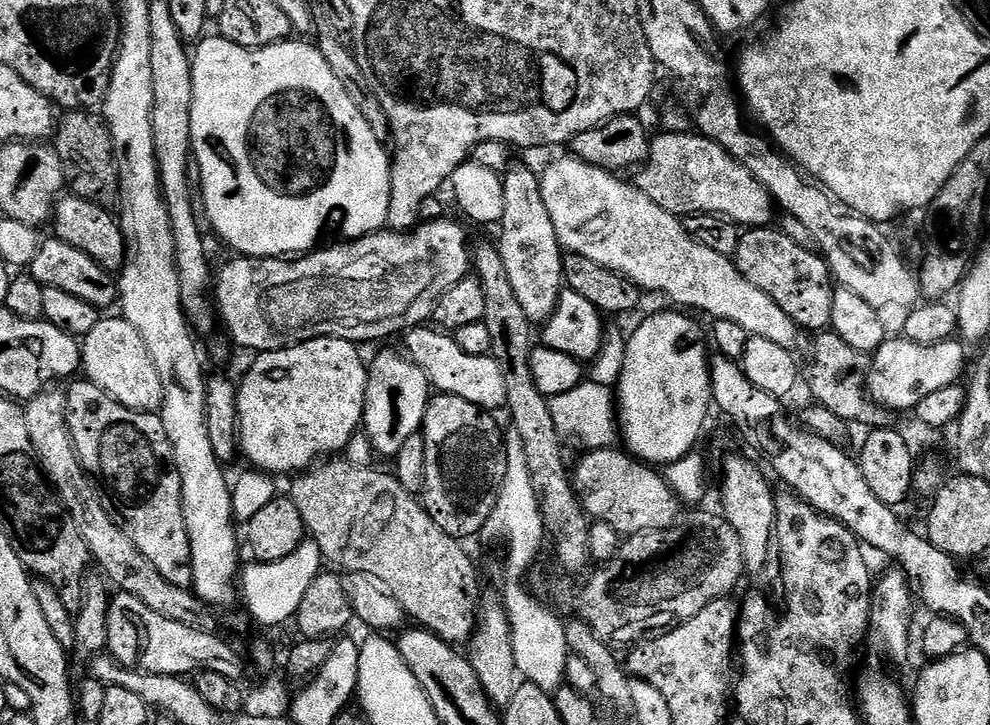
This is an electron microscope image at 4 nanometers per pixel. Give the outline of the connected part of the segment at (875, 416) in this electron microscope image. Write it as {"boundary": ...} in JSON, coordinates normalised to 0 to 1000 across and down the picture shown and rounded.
{"boundary":[[[833,455],[823,465],[820,474],[820,498],[816,502],[816,535],[827,561],[838,566],[847,579],[861,585],[874,585],[874,592],[895,590],[902,583],[902,570],[881,553],[875,534],[878,492],[872,486],[855,477],[851,466],[839,455]]]}

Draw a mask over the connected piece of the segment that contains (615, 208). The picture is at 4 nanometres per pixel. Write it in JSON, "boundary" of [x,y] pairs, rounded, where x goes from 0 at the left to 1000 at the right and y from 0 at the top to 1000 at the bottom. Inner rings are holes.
{"boundary":[[[571,212],[567,221],[562,221],[545,243],[545,262],[547,279],[552,281],[552,291],[556,295],[556,306],[560,309],[560,323],[564,323],[564,334],[571,349],[588,350],[588,356],[596,356],[596,361],[604,361],[604,367],[612,367],[612,372],[620,372],[640,389],[652,404],[668,403],[680,414],[680,421],[691,428],[704,425],[712,430],[719,441],[742,444],[749,450],[757,463],[775,466],[777,472],[786,472],[786,477],[803,481],[804,468],[810,463],[792,428],[778,406],[770,406],[766,394],[754,389],[736,354],[724,350],[723,346],[709,339],[691,314],[691,305],[679,292],[669,290],[665,279],[653,273],[648,262],[641,252],[634,254],[623,239],[614,237],[599,226],[593,226],[582,219],[577,212]]]}

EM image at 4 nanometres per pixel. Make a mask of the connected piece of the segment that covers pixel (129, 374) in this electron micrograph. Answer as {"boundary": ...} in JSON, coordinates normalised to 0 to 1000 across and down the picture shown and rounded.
{"boundary":[[[102,439],[99,450],[83,466],[81,501],[88,524],[115,549],[115,554],[136,568],[161,570],[165,563],[164,521],[160,521],[160,505],[156,505],[156,494],[152,494],[143,461],[139,461],[129,441]]]}

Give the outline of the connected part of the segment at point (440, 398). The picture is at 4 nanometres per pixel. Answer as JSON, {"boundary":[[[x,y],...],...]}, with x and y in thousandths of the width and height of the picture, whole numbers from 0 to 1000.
{"boundary":[[[447,543],[437,545],[433,550],[428,572],[426,600],[430,610],[430,665],[426,694],[434,714],[438,714],[438,720],[446,726],[451,737],[466,748],[472,746],[472,739],[484,741],[493,710],[503,692],[504,676],[511,655],[510,603],[501,586],[501,578],[498,570],[479,560],[479,554],[471,554],[471,549]]]}

